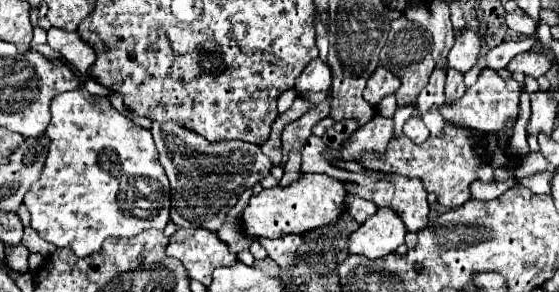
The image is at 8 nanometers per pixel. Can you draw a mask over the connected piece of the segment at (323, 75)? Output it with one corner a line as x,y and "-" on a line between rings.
319,59
311,61
295,81
295,89
299,93
325,91
329,87
331,87
331,69
329,69
329,65
325,65

